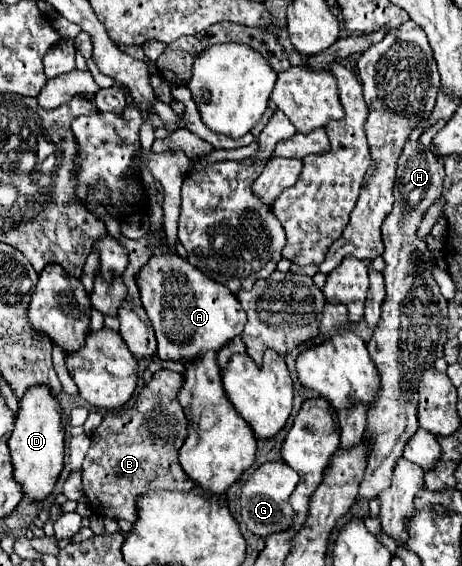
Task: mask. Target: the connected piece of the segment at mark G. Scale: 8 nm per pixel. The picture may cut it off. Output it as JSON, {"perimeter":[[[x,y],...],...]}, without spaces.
{"perimeter":[[[265,462],[253,472],[253,476],[245,482],[241,490],[241,516],[249,532],[267,538],[269,534],[285,532],[293,526],[295,510],[289,504],[289,496],[293,494],[297,482],[299,482],[297,472],[289,468],[285,462]]]}

